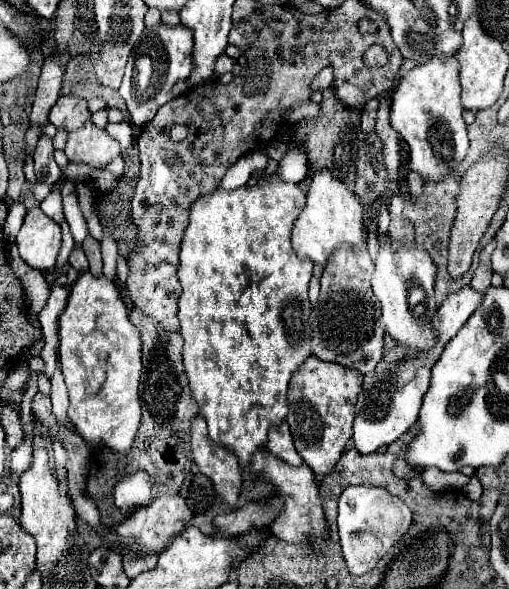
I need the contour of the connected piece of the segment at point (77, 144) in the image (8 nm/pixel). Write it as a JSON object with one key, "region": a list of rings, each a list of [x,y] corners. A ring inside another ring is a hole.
{"region":[[[87,121],[85,129],[69,133],[65,155],[69,157],[69,161],[105,169],[105,165],[119,155],[119,143],[111,139],[105,129],[97,129],[93,121]]]}

